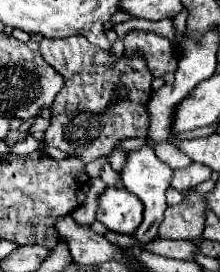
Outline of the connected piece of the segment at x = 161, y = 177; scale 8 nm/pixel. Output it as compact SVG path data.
M143 144L143 146L137 148L137 150L129 150L127 156L125 156L125 166L121 168L123 186L125 186L131 194L135 194L135 196L143 202L143 206L145 206L143 222L141 222L141 226L139 226L139 228L135 230L135 234L133 234L139 242L149 242L149 240L157 238L157 228L159 228L159 224L161 224L161 220L163 220L163 212L165 212L165 208L167 208L165 190L171 186L171 172L173 172L173 170L171 170L165 162L161 162L161 160L155 156L155 152L153 152L153 148L151 148L149 144Z

